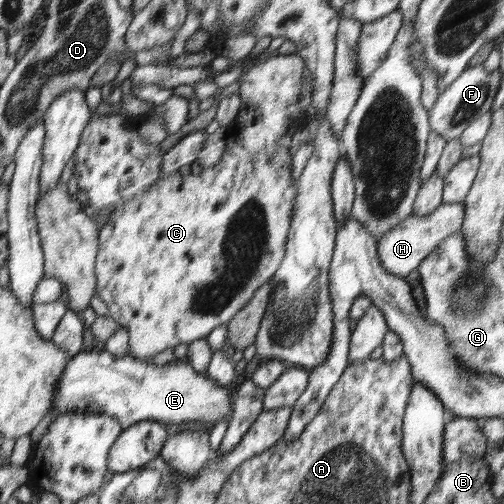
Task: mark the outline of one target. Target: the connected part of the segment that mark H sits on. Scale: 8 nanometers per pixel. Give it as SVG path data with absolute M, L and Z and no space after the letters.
M443 202L428 216L416 216L414 214L408 216L400 224L386 232L380 240L377 240L377 255L380 264L390 274L404 279L412 270L416 270L420 266L426 255L430 255L432 250L438 248L440 242L444 242L448 236L460 232L464 209L465 204L463 202L452 204Z

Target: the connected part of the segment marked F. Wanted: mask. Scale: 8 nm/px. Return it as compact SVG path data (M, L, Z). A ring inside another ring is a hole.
M478 64L472 68L468 67L452 84L448 85L446 90L438 95L436 104L428 112L429 133L436 133L447 141L459 138L473 120L491 112L502 75L503 70L497 68L488 72L483 64Z

